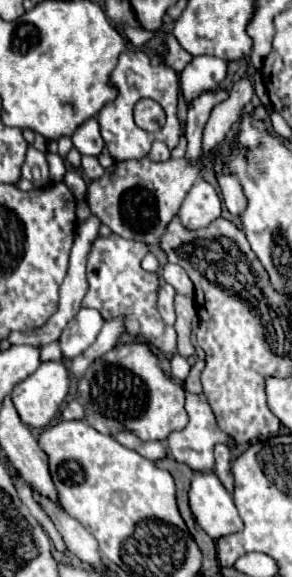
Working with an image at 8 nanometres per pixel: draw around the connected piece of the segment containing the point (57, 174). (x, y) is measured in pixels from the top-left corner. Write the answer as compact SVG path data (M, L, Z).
M47 152L47 160L49 160L49 166L51 166L51 180L53 182L61 182L65 172L67 172L67 166L63 162L63 158L59 154L51 154Z

